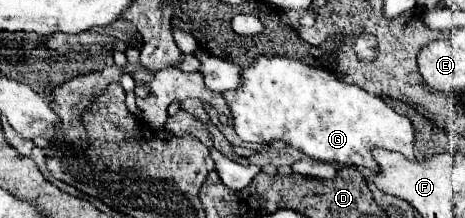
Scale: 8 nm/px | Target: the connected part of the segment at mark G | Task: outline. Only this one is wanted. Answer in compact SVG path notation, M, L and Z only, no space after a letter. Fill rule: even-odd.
M261 56L241 70L241 78L243 84L237 90L227 90L223 98L233 114L235 132L245 142L269 144L271 140L285 140L313 160L357 168L365 166L371 170L379 170L371 146L415 158L409 118L391 110L381 98L341 82L329 70L313 68L295 58Z

